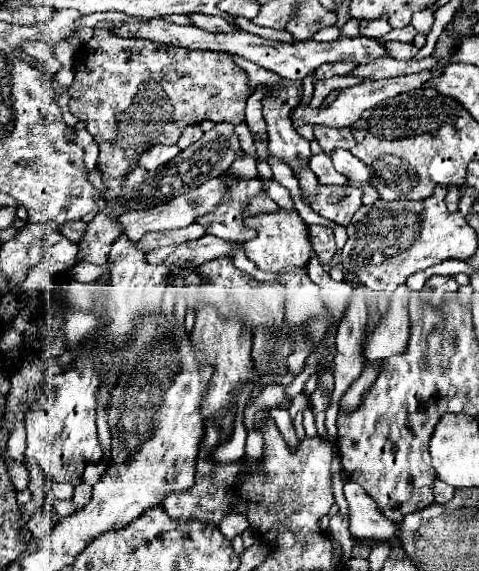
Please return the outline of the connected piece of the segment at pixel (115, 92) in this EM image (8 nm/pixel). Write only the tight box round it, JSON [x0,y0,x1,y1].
[68,38,250,216]

